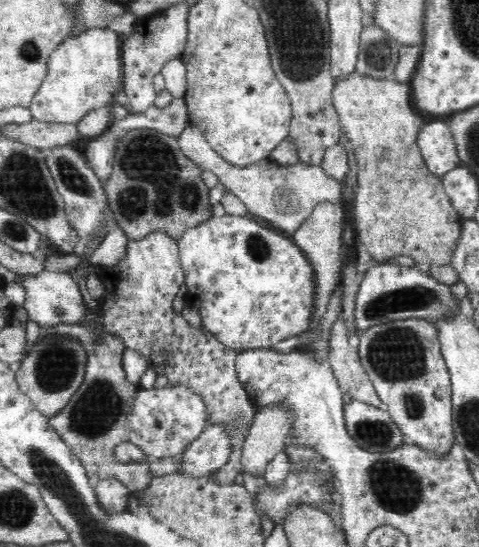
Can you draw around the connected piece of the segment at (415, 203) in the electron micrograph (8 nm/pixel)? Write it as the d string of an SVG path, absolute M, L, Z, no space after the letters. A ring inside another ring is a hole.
M356 71L352 76L339 80L339 83L334 85L333 89L333 104L338 112L341 136L346 136L352 142L356 163L358 163L358 188L357 193L354 193L354 221L352 227L354 229L354 241L360 241L366 251L370 253L370 257L377 261L383 261L398 257L398 255L408 255L415 261L414 265L448 265L454 258L454 249L458 244L458 239L461 237L463 219L458 215L456 209L451 204L449 197L443 188L443 180L441 176L434 175L426 165L420 149L418 149L418 133L422 132L422 127L426 125L424 117L414 109L412 105L412 90L410 84L390 81L386 79L378 80L368 76L362 76Z

